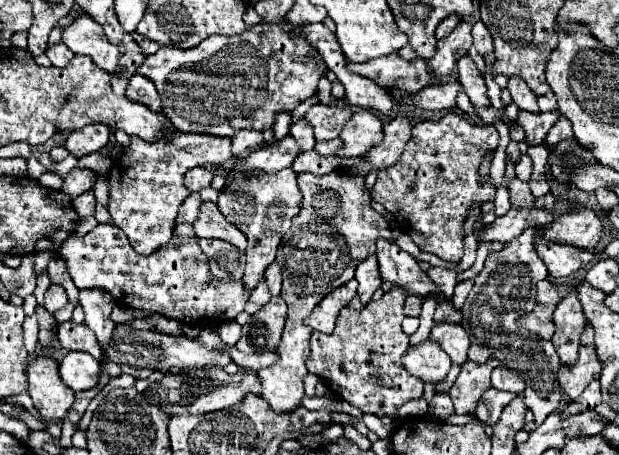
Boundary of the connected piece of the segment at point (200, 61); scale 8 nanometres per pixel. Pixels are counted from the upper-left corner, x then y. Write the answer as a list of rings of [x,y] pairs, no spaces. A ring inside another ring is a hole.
[[[265,21],[257,23],[255,27],[251,27],[251,31],[245,31],[241,35],[233,35],[233,37],[227,37],[227,35],[211,35],[207,37],[207,41],[203,41],[199,47],[193,47],[193,49],[167,49],[167,47],[161,47],[157,53],[149,55],[143,65],[139,65],[137,73],[145,75],[147,79],[151,79],[159,91],[159,95],[163,99],[167,99],[167,103],[163,105],[163,113],[173,121],[175,129],[183,131],[183,133],[207,133],[207,135],[217,135],[217,137],[233,137],[237,129],[257,129],[257,131],[265,131],[265,129],[273,129],[273,121],[275,117],[281,113],[281,111],[293,111],[299,103],[303,103],[305,99],[309,99],[311,95],[317,93],[317,83],[319,79],[323,77],[325,73],[325,65],[323,61],[314,55],[313,47],[309,45],[306,39],[302,36],[291,35],[289,31],[293,29],[293,25],[289,23],[283,23],[283,25],[267,25]]]

